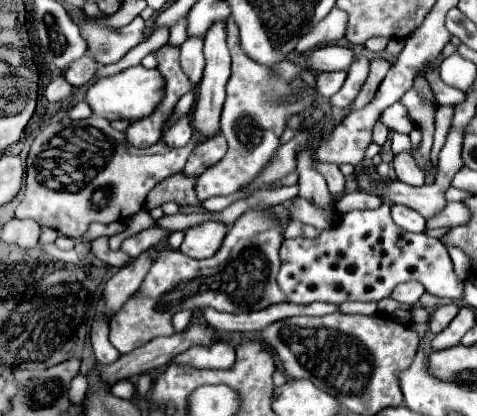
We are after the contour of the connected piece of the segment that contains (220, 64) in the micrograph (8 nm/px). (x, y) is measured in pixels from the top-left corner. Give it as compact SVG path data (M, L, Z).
M216 21L210 25L206 39L204 39L204 57L206 57L206 67L204 67L204 77L198 83L198 99L196 99L196 109L194 109L194 127L204 135L212 137L220 131L220 113L222 113L222 103L226 97L226 81L230 77L230 51L226 43L226 21Z

